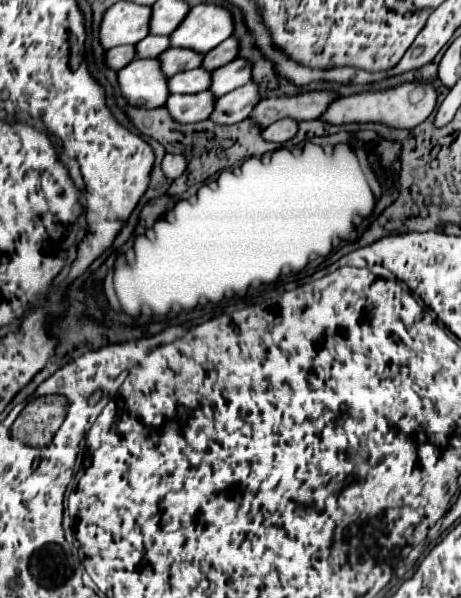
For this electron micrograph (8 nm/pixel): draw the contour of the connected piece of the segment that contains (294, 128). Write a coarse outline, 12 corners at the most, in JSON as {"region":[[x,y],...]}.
{"region":[[284,117],[262,133],[266,141],[286,143],[298,133],[298,121]]}

